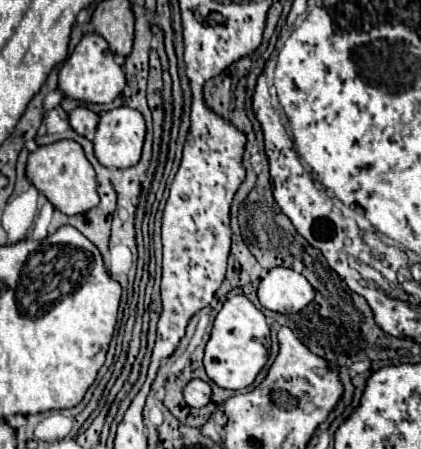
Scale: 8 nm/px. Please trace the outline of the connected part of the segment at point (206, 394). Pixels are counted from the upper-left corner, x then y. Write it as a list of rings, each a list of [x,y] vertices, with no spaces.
[[[190,380],[184,388],[184,398],[188,402],[188,406],[192,408],[202,408],[210,402],[210,396],[212,396],[212,388],[210,384],[202,382],[202,380]]]

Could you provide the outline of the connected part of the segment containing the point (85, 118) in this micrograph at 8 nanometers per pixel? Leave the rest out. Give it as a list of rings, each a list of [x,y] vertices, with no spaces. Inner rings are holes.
[[[78,106],[76,110],[70,112],[68,118],[70,118],[70,126],[72,126],[78,134],[86,136],[88,140],[94,138],[94,132],[96,132],[96,126],[98,126],[98,120],[100,120],[100,116],[98,116],[96,112],[88,110],[86,106]]]

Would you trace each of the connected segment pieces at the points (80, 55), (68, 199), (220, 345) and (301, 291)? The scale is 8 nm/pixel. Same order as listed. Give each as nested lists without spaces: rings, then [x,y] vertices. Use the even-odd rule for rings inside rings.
[[[86,34],[80,40],[80,44],[74,48],[70,58],[62,64],[58,74],[58,88],[64,92],[64,96],[82,102],[110,104],[122,94],[124,86],[126,86],[126,72],[122,72],[122,66],[114,62],[110,46],[98,34]]]
[[[58,140],[34,150],[28,158],[26,174],[30,182],[54,204],[54,208],[68,216],[88,212],[100,202],[96,172],[84,154],[84,148],[74,140]]]
[[[232,296],[230,300],[226,300],[214,320],[214,328],[204,354],[206,374],[220,388],[242,390],[250,386],[266,366],[270,342],[270,326],[266,322],[266,316],[246,296]]]
[[[272,268],[258,286],[258,298],[266,310],[294,314],[314,300],[314,288],[292,268]]]

